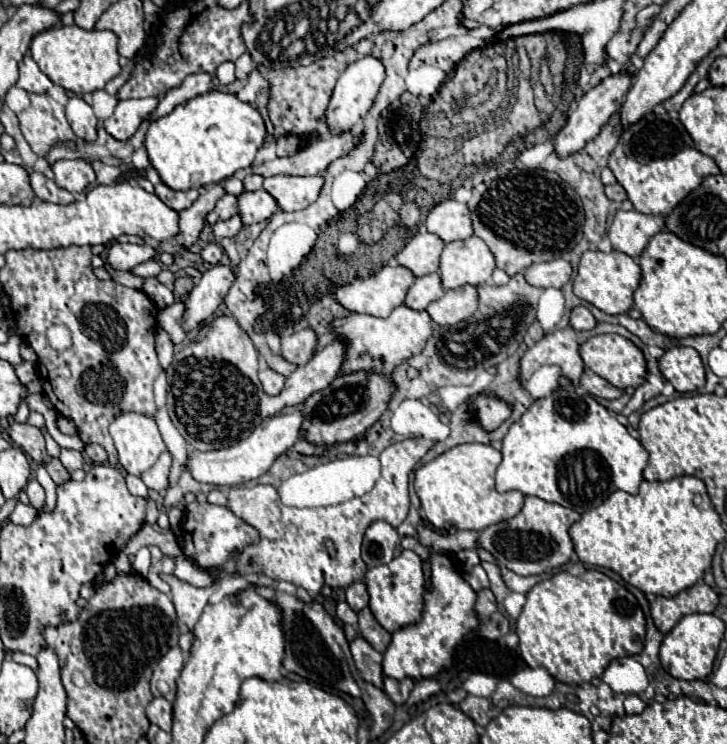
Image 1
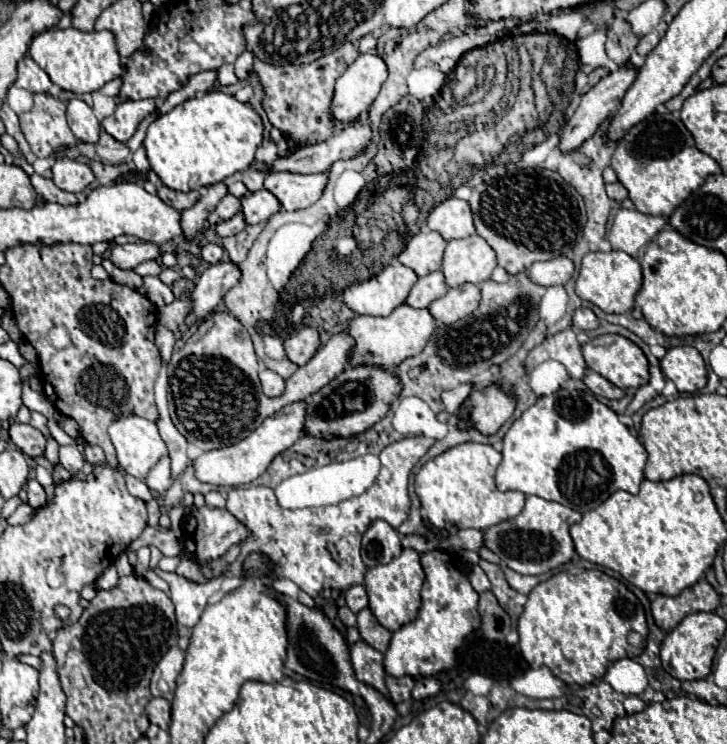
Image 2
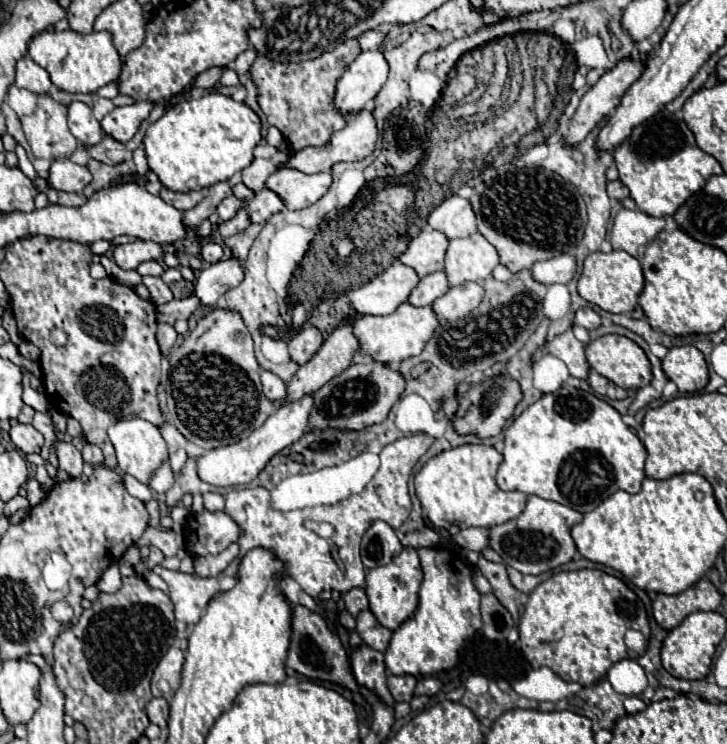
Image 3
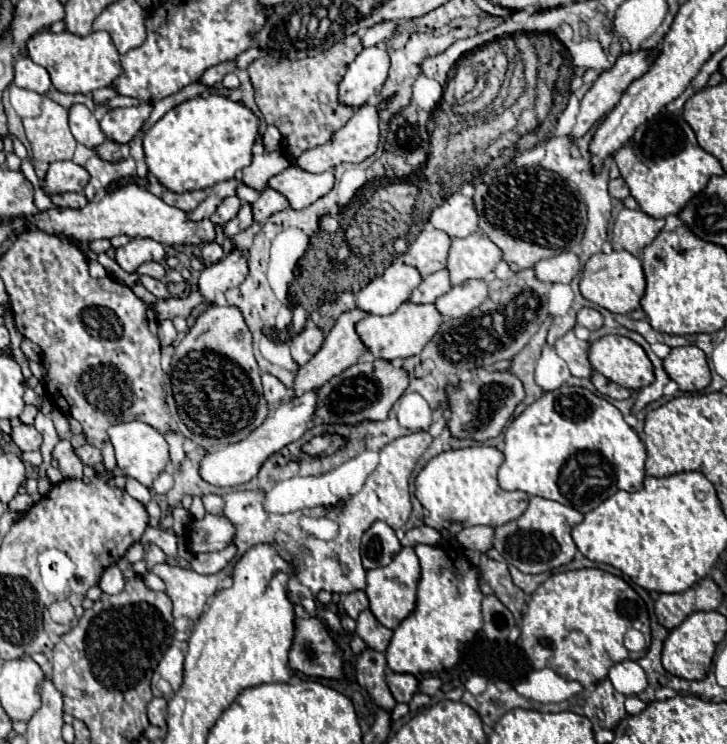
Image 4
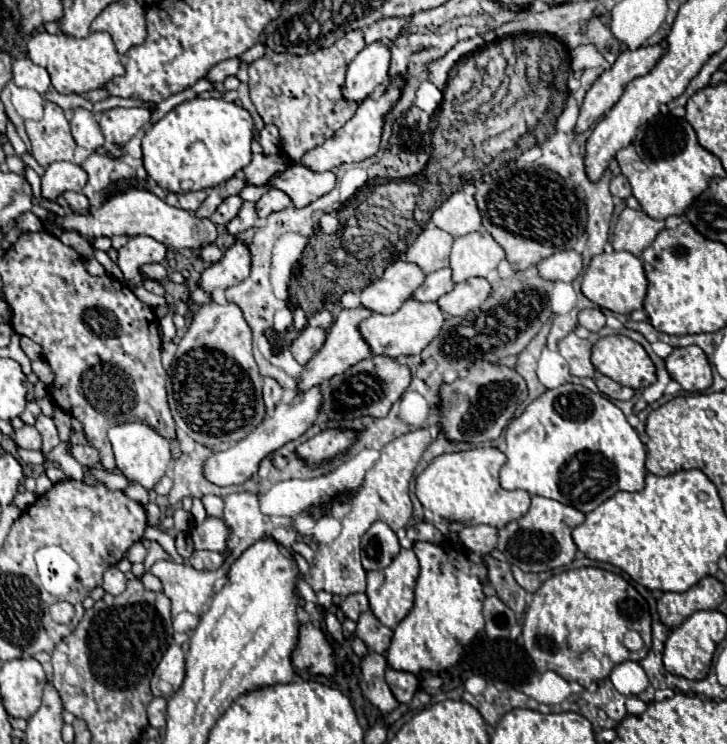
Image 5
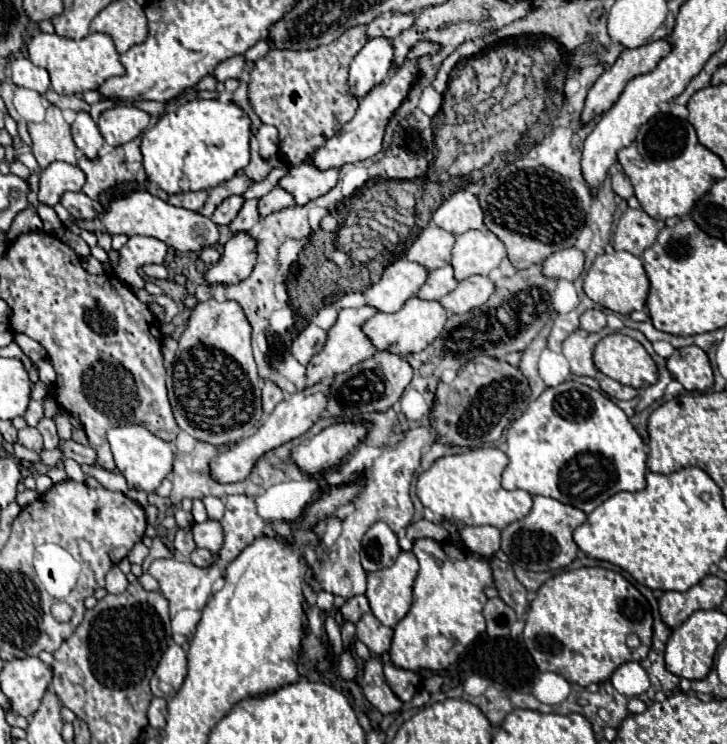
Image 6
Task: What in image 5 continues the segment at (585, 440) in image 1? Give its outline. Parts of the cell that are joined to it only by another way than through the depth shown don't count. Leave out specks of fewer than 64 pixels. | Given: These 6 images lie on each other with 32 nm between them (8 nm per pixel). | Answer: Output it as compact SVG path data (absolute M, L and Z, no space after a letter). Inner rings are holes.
M562 384L554 390L546 390L540 398L528 404L526 410L506 428L504 454L508 458L500 470L500 486L504 490L526 490L528 494L558 500L584 514L592 512L620 490L638 492L644 488L646 446L636 430L626 422L620 408L616 408L606 396L590 392L580 384Z

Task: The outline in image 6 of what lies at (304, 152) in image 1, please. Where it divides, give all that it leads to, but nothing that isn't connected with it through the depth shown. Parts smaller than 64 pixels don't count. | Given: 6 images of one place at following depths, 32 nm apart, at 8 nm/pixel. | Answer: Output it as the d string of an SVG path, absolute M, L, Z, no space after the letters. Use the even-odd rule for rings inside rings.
M418 44L416 46L416 52L412 52L412 56L408 56L408 64L404 64L404 68L400 68L398 72L394 72L388 80L384 80L382 84L378 84L368 96L364 96L364 100L360 100L360 108L356 110L354 118L344 124L340 128L340 132L336 132L322 148L314 150L306 162L312 164L314 168L318 170L330 170L330 168L340 168L342 164L348 164L348 162L360 162L360 160L366 160L374 154L380 152L382 148L382 136L384 136L384 128L390 120L390 116L394 114L394 110L400 106L400 102L406 98L408 94L408 88L412 86L414 82L414 72L416 68L412 66L412 62L416 60L416 56L422 56L422 54L428 54L428 52L436 52L436 44Z

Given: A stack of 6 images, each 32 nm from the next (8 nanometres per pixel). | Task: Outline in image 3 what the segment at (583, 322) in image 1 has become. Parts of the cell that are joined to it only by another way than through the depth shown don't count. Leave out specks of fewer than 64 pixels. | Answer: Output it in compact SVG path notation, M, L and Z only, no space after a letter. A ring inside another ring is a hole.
M580 308L580 310L576 310L574 324L582 326L586 330L594 330L600 326L600 316L592 308Z

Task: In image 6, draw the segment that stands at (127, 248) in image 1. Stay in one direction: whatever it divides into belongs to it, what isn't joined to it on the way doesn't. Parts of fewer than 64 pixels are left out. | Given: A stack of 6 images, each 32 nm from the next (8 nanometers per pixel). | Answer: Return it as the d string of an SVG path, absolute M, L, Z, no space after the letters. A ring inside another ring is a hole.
M132 236L120 250L120 262L116 266L118 276L136 292L138 288L144 286L138 268L144 264L162 264L166 258L166 250L168 246L156 238Z

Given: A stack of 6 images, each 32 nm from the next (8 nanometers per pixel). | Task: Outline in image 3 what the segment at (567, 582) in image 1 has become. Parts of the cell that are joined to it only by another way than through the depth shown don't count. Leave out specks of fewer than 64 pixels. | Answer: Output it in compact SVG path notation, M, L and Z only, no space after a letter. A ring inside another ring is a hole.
M596 568L558 572L538 584L528 596L518 624L520 648L532 668L548 666L562 680L582 686L604 678L616 660L638 656L624 642L628 630L650 636L644 604L620 578Z

